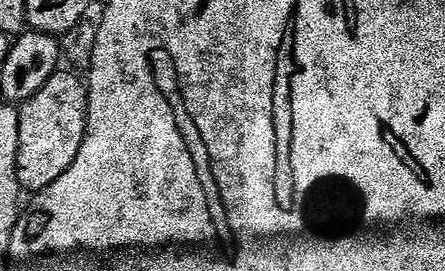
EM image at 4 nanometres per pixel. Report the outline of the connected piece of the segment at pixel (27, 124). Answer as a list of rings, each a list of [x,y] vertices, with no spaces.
[[[43,90],[21,109],[22,116],[18,123],[18,183],[30,192],[42,192],[53,189],[54,185],[66,175],[66,171],[76,162],[76,154],[80,154],[80,146],[86,133],[86,100],[74,92],[58,92],[49,96]]]

